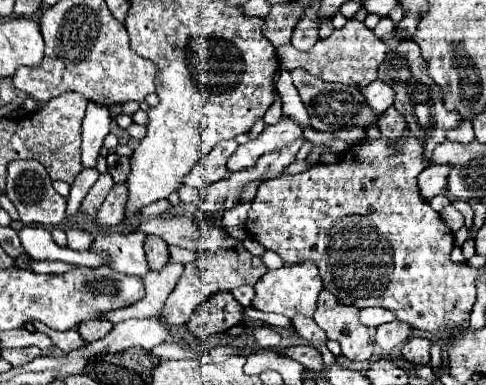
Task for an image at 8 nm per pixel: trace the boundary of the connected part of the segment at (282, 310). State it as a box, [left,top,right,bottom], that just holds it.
[253,260,323,318]

